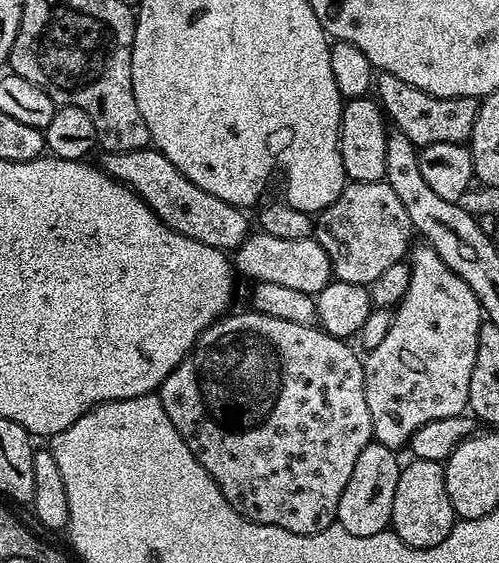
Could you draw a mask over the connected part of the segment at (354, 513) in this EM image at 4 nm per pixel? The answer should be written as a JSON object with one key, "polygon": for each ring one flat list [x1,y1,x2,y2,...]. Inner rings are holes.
{"polygon":[[371,441,364,452,360,452,356,468,352,468,352,476,344,488,344,496,340,496,336,519,337,525,352,532,352,536,376,536,376,532,390,526,392,500,396,500,396,480,400,480,402,471,398,456,376,441]]}

